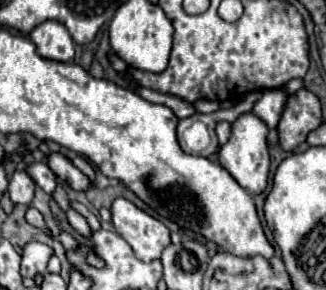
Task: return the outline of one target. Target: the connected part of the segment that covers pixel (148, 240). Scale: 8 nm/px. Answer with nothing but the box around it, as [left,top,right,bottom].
[112,198,170,262]

